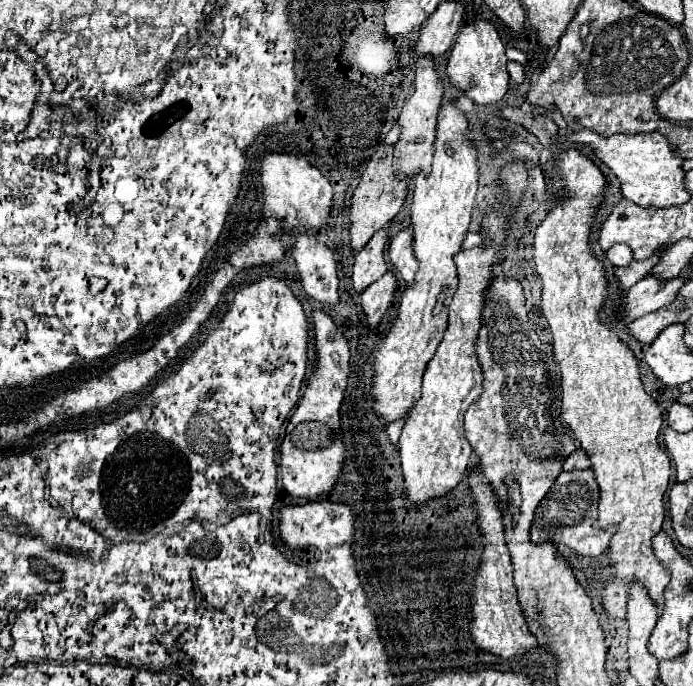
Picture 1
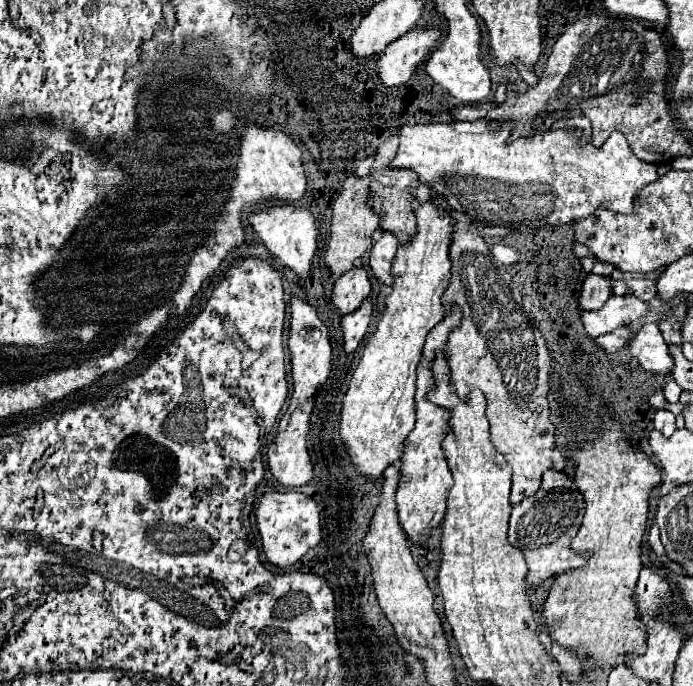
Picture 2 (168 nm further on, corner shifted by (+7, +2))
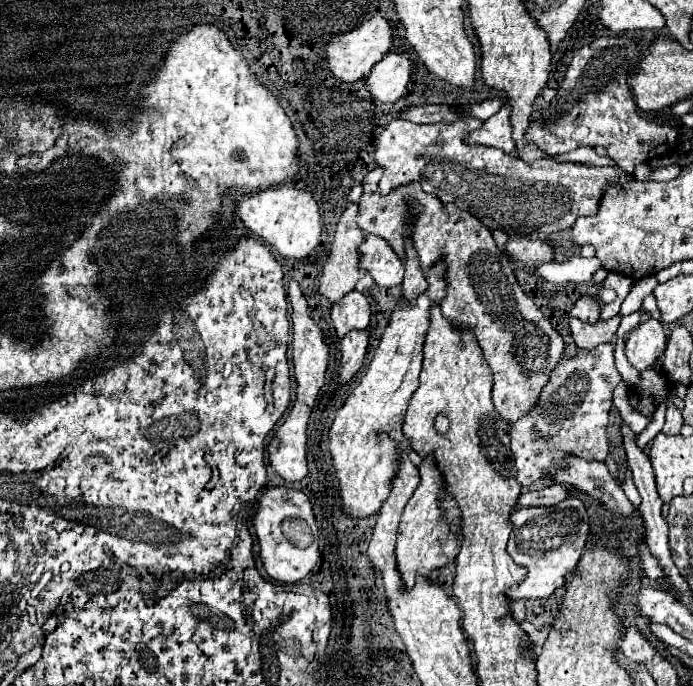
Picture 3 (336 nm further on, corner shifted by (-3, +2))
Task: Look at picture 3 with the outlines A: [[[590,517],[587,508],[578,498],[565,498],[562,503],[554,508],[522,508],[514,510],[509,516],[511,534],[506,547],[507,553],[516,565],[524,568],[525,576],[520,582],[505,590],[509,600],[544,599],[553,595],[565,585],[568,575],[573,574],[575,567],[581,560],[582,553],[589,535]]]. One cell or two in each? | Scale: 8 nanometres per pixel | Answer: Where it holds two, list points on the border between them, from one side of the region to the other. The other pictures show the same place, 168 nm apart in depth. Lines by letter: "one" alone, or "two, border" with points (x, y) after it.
A: one

